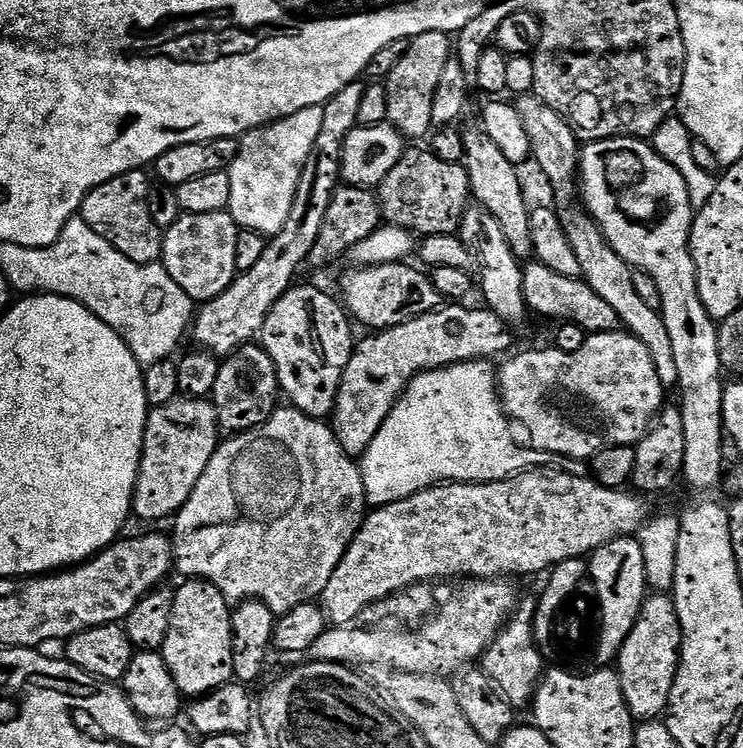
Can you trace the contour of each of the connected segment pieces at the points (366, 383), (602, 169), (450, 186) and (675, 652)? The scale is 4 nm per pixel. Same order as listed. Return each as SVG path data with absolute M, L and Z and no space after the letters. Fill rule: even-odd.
M460 302L449 303L410 322L373 331L364 341L361 339L355 345L350 362L342 374L342 386L336 399L335 415L344 417L334 424L334 431L337 442L345 452L356 458L363 457L364 449L370 446L376 436L376 429L382 426L390 410L400 400L400 395L408 389L408 383L421 372L461 364L467 360L491 361L492 356L503 357L509 351L507 348L512 344L513 329L507 321L487 306L464 306ZM348 416L356 416L353 428Z
M615 136L612 140L593 140L583 145L580 154L580 175L578 177L578 188L582 193L582 203L587 208L588 213L596 219L596 224L604 231L604 237L614 246L614 250L621 258L631 264L633 269L648 272L650 278L658 286L660 295L660 317L666 322L666 331L670 333L670 347L674 350L674 363L678 366L678 393L680 401L678 407L682 414L682 426L686 433L686 458L684 459L684 471L682 473L683 483L688 483L696 492L708 492L711 488L721 487L722 481L726 476L724 468L724 444L726 448L726 433L724 430L724 415L722 414L722 398L726 387L726 376L720 366L720 351L718 350L718 334L720 333L717 321L713 320L712 315L702 306L702 298L698 294L698 282L696 281L696 263L692 257L692 251L688 243L692 237L692 221L694 219L694 209L690 202L690 190L686 186L686 178L670 162L666 162L653 150L651 143L635 136Z
M424 146L413 147L416 148L413 152L412 149L405 151L403 158L398 162L398 166L394 166L394 170L390 170L388 177L380 183L378 195L383 219L389 225L404 228L407 232L420 238L434 234L459 233L462 218L468 212L470 201L473 199L472 183L468 177L468 172L463 164L442 162L442 158L438 158L427 147L420 147Z
M645 595L642 610L634 622L634 630L630 630L618 657L622 694L637 721L652 722L667 713L670 690L674 690L674 678L680 665L681 646L682 626L671 595Z

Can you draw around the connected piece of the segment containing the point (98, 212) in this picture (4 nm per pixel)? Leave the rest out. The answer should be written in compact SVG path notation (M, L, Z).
M144 170L118 174L118 178L110 178L110 182L102 182L82 202L78 215L84 219L86 226L94 230L94 234L102 234L114 250L126 254L139 264L155 264L163 254L164 237L162 230L150 215L150 190L153 181L148 180L149 173Z

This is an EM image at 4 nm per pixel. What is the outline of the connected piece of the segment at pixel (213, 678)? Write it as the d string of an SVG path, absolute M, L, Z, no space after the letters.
M188 578L181 588L175 589L174 610L170 614L170 631L166 633L166 642L162 655L166 666L170 666L170 674L174 674L174 682L185 697L199 698L224 684L234 680L234 650L232 649L232 613L230 602L209 580Z

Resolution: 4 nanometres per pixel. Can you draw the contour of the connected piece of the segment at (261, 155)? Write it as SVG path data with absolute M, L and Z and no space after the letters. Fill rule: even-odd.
M310 106L306 110L298 110L298 114L290 114L273 124L265 124L239 137L240 149L234 162L226 169L230 178L230 206L228 213L241 229L259 232L265 238L271 238L282 230L286 217L290 214L290 206L294 206L294 194L298 190L298 178L302 178L302 170L310 158L310 150L314 150L314 142L322 131L321 106Z

